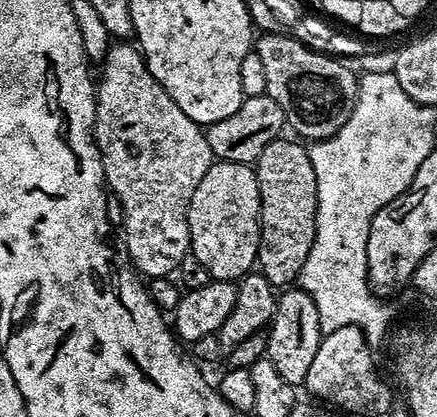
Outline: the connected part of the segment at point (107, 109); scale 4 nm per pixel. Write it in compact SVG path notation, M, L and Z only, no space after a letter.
M120 40L109 45L108 54L99 70L98 81L95 83L96 147L100 149L107 189L114 198L116 193L120 210L124 213L124 246L128 249L127 257L145 279L175 275L182 260L190 252L190 196L194 196L194 188L198 188L202 176L206 176L214 161L208 135L205 127L190 120L190 116L186 116L186 112L182 112L182 108L170 100L170 92L166 92L166 88L154 80L150 68L144 63L143 54L131 41Z

